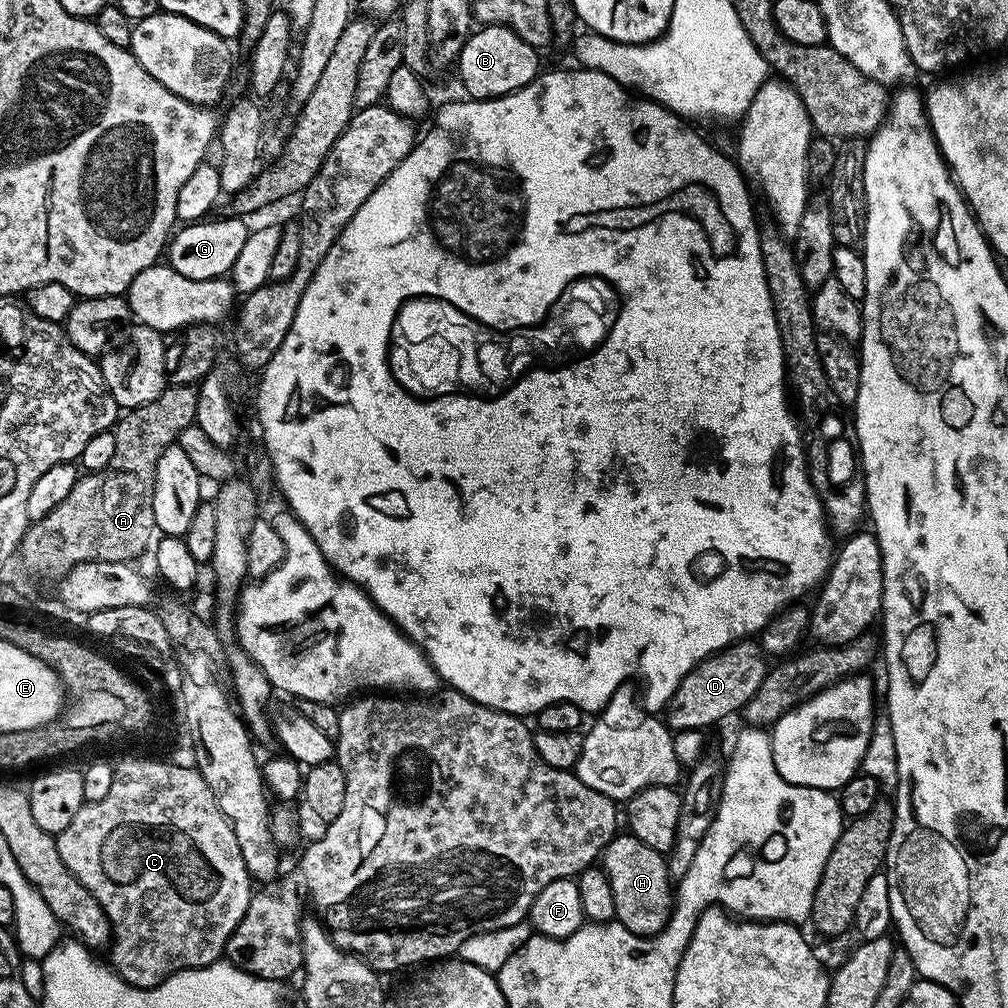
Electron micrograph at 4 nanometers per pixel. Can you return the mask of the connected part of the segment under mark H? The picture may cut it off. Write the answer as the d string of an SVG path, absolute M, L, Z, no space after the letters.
M617 834L604 848L602 867L614 894L616 920L623 928L639 936L653 936L668 925L674 907L674 884L661 852L638 842L631 834Z

